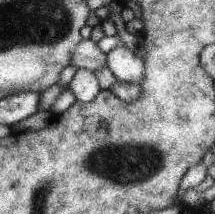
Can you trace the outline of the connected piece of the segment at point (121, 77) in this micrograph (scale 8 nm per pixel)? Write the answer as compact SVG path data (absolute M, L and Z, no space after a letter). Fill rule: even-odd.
M123 44L117 45L107 53L107 66L117 81L140 84L145 76L145 63L134 51Z

